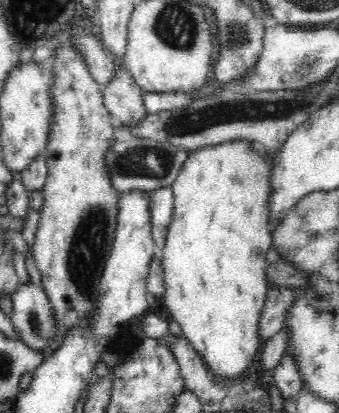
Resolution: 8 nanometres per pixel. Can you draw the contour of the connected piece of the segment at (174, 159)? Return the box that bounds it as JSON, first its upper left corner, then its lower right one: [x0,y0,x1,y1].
[107,137,189,194]

